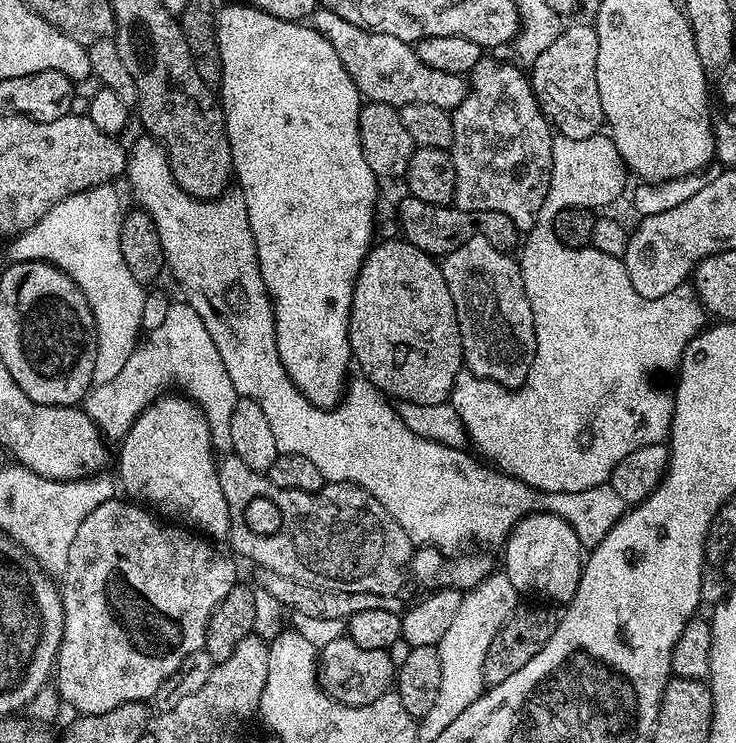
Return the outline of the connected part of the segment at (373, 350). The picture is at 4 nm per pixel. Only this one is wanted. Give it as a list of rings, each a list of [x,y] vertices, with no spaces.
[[[403,238],[379,244],[364,259],[354,286],[348,337],[355,367],[360,367],[365,378],[372,383],[369,385],[385,397],[397,396],[397,401],[409,400],[419,404],[445,403],[451,397],[452,387],[456,385],[465,362],[460,323],[454,310],[454,298],[450,298],[450,286],[446,286],[443,267]]]

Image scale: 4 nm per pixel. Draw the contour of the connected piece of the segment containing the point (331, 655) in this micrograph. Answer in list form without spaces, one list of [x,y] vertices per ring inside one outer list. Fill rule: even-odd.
[[[347,638],[334,641],[318,652],[318,676],[322,687],[340,704],[351,707],[366,706],[382,694],[393,691],[396,683],[397,661],[392,661],[393,653],[388,650],[362,650]]]

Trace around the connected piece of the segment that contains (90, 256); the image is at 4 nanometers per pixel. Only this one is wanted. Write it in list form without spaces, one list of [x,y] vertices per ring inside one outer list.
[[[103,184],[97,188],[87,188],[81,192],[70,194],[62,198],[34,226],[30,226],[25,232],[20,233],[11,241],[8,248],[8,260],[44,260],[47,264],[53,264],[57,270],[66,273],[77,286],[86,294],[86,302],[94,314],[96,323],[96,357],[94,358],[93,385],[102,382],[111,382],[117,374],[126,366],[126,358],[135,350],[142,339],[140,323],[144,320],[144,292],[145,285],[136,281],[134,274],[130,274],[130,266],[122,258],[120,249],[120,196],[115,192],[112,184]]]

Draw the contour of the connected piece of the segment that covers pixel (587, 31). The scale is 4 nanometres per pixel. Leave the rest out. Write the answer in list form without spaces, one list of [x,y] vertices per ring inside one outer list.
[[[591,23],[568,24],[530,65],[532,93],[559,135],[574,139],[590,138],[605,127],[602,98],[598,98],[597,66],[598,34]]]

